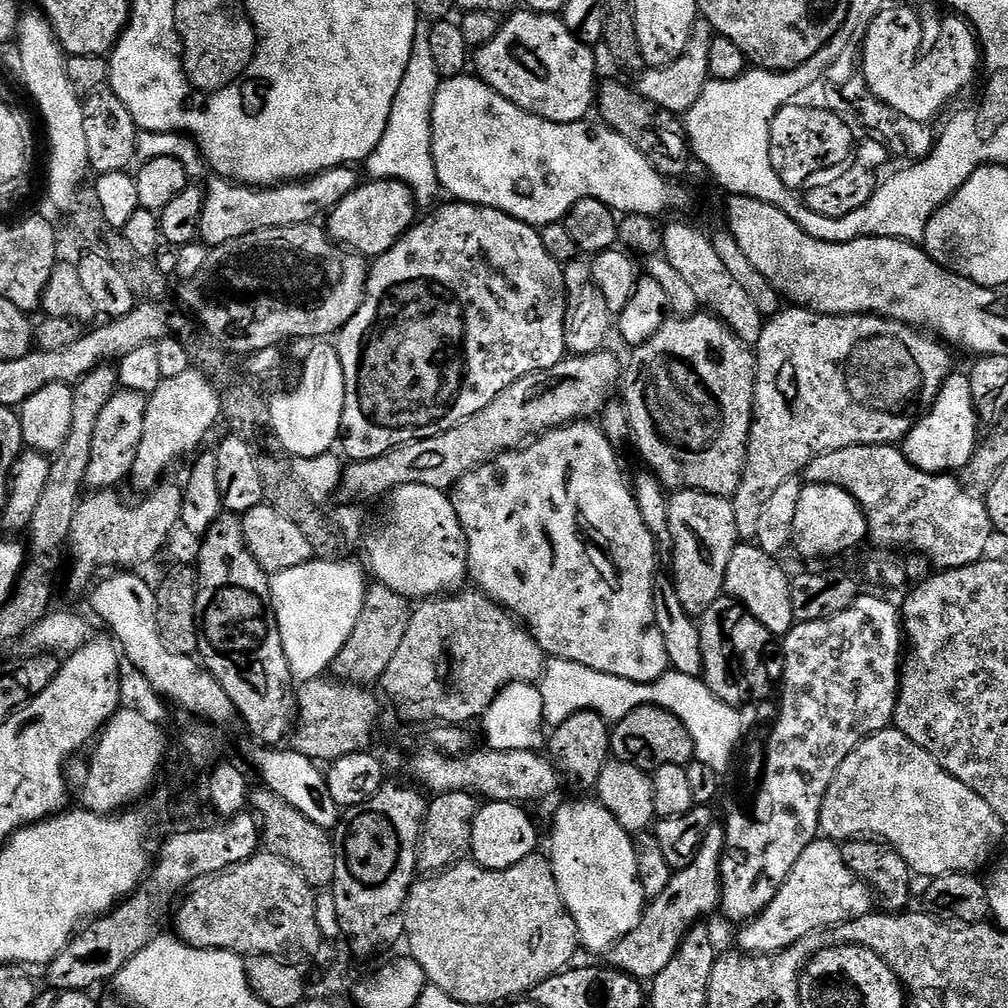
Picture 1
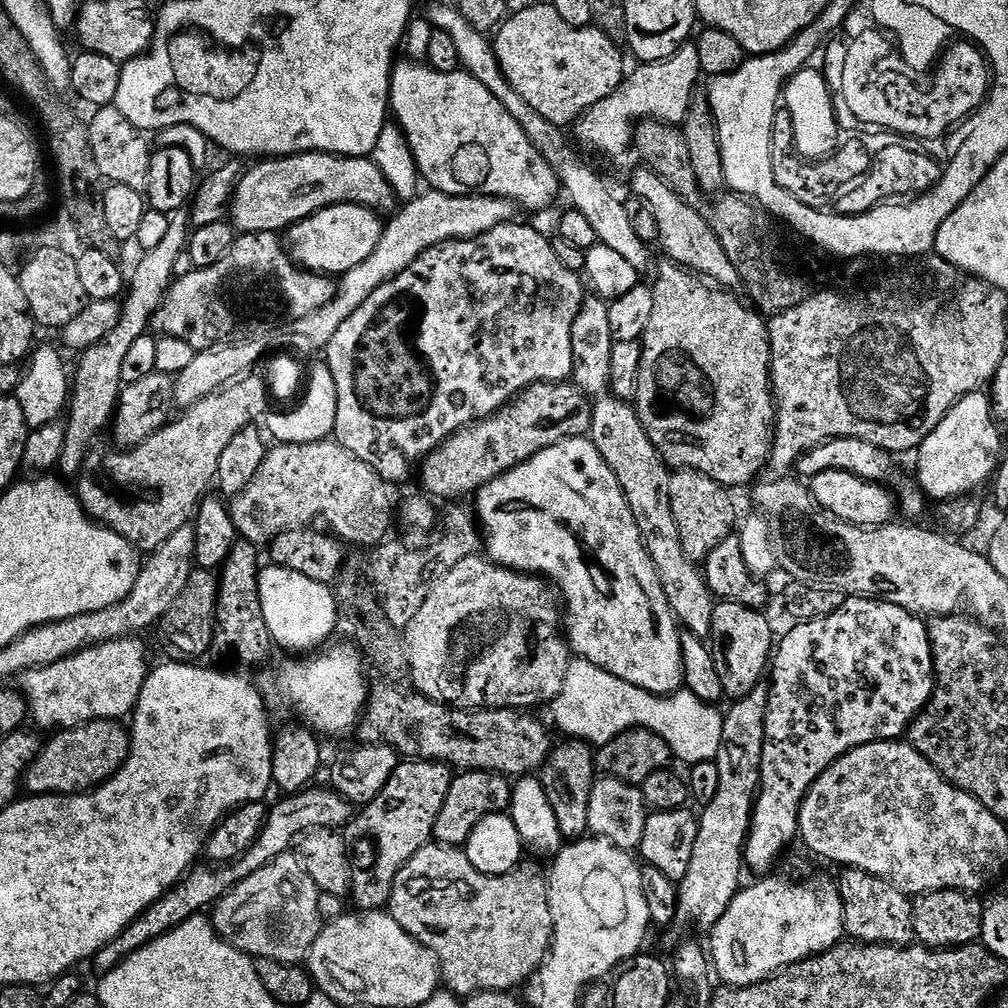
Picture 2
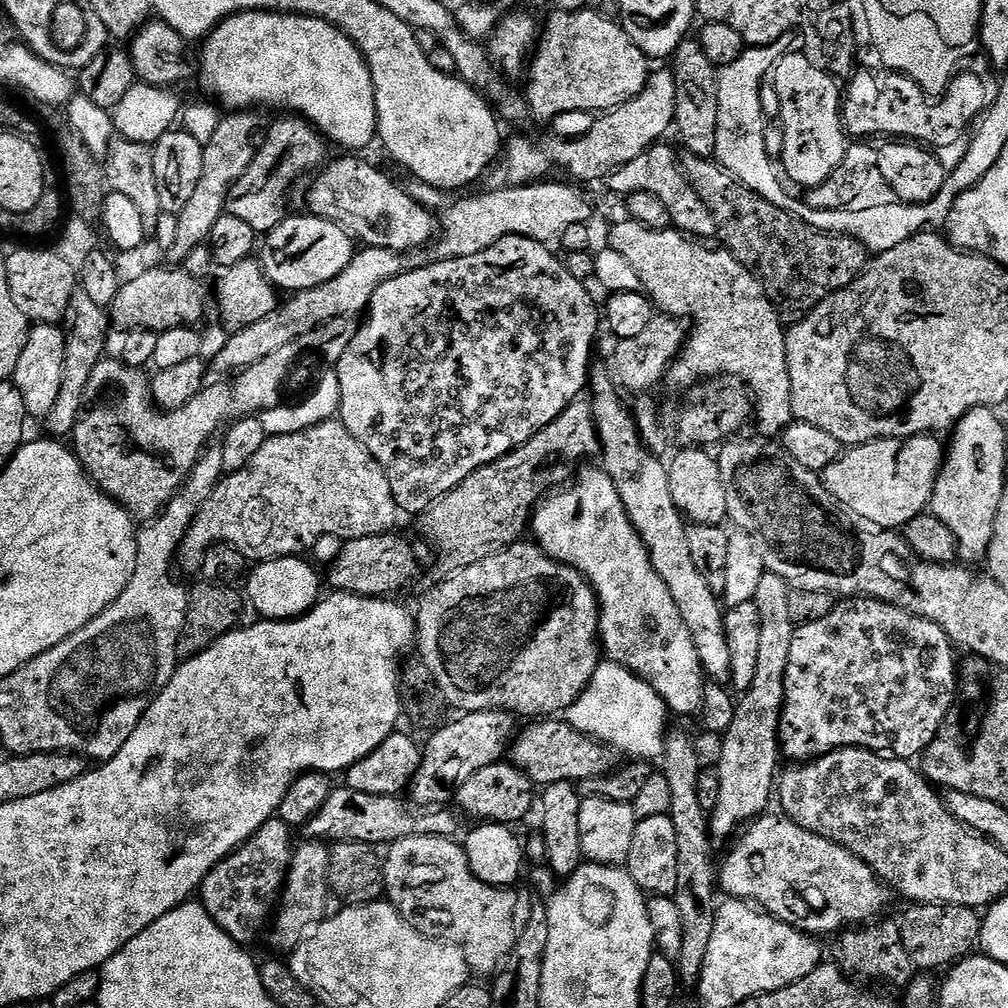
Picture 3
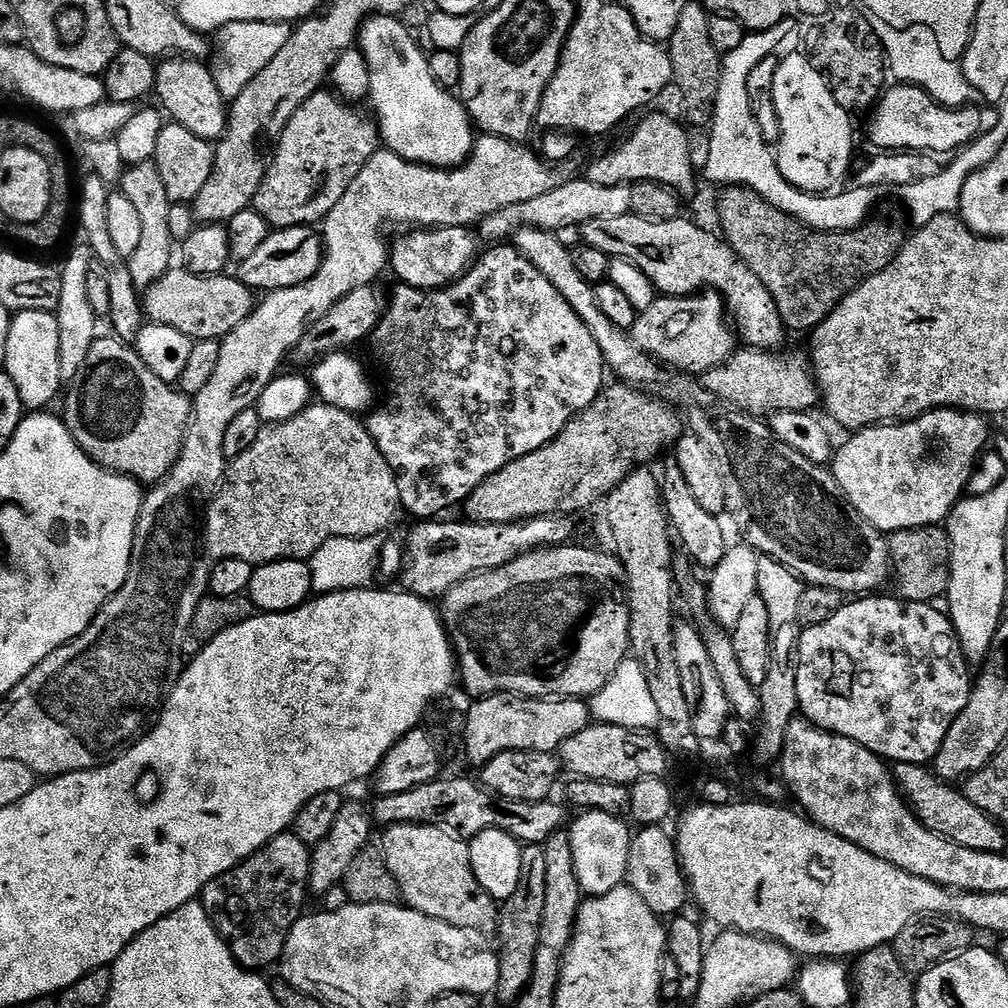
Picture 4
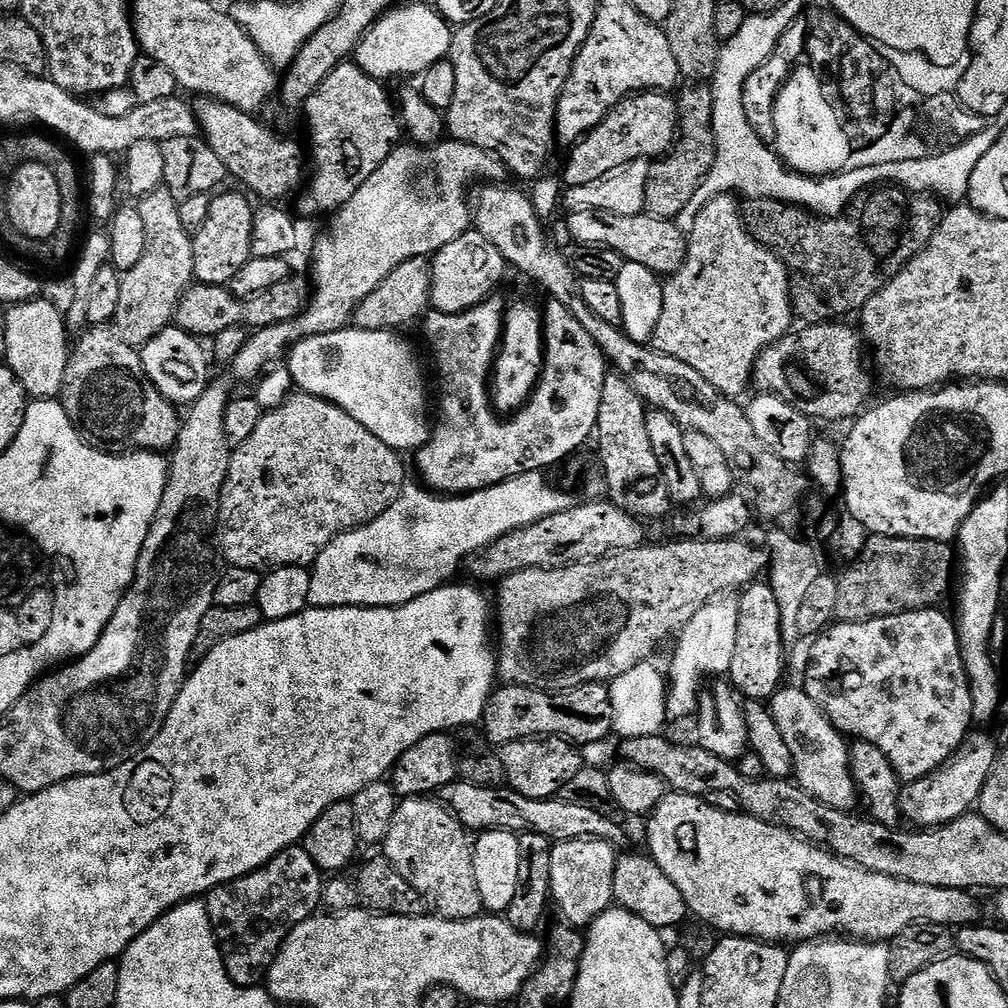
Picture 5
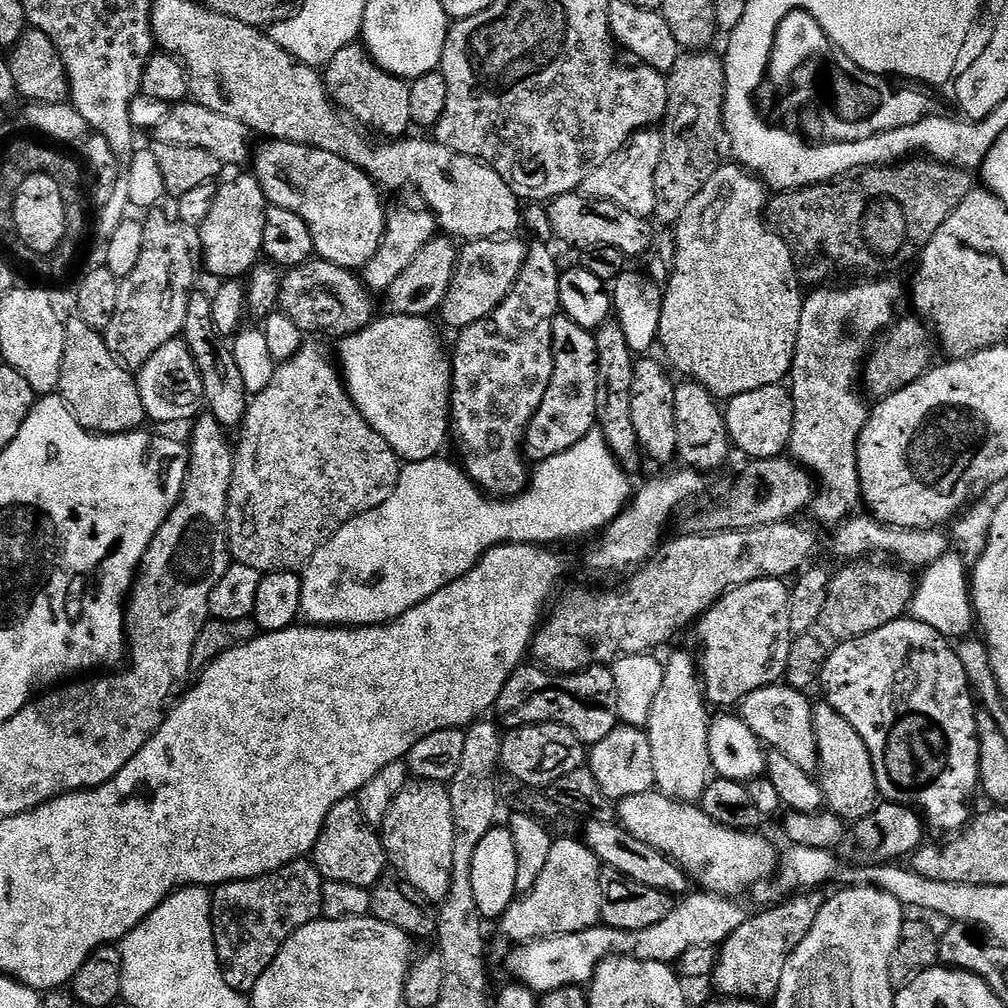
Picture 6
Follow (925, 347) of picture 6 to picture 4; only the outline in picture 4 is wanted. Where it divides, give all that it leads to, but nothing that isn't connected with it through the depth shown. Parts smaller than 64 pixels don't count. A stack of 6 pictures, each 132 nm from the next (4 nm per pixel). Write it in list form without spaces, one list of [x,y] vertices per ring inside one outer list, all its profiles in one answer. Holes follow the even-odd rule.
[[[741,347],[732,353],[724,364],[714,370],[703,373],[702,385],[707,392],[715,394],[717,400],[729,409],[745,412],[748,416],[770,418],[775,412],[812,412],[821,403],[820,386],[816,374],[812,371],[812,362],[807,355],[789,350],[765,350],[763,348]]]

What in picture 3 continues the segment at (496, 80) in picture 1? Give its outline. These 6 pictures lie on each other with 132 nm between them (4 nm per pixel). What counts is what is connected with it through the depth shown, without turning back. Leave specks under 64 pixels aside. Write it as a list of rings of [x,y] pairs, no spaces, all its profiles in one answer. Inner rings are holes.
[[[591,10],[553,11],[551,15],[548,21],[543,21],[542,31],[526,72],[526,99],[533,117],[541,116],[544,120],[552,120],[555,116],[568,116],[571,112],[603,114],[630,102],[630,98],[634,98],[644,89],[650,75],[650,57],[638,50],[638,46],[634,46],[623,24]]]

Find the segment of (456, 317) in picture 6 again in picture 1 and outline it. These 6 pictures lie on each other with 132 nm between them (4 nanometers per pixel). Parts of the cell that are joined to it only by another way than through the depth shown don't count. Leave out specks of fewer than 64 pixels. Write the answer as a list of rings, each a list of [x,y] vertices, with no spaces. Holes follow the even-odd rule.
[[[352,166],[331,168],[295,182],[280,182],[275,186],[249,186],[235,180],[212,178],[204,188],[199,239],[209,249],[234,242],[246,234],[254,234],[267,228],[285,228],[319,221],[320,215],[336,208],[358,185],[357,169]]]

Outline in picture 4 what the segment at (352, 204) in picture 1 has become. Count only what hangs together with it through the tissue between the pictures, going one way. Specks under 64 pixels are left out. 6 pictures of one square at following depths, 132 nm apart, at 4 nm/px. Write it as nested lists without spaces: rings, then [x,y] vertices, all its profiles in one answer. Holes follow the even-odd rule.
[[[304,225],[275,229],[269,233],[268,238],[262,242],[261,248],[253,257],[237,265],[236,276],[247,288],[253,290],[261,288],[261,293],[267,294],[275,288],[289,288],[306,282],[317,273],[323,259],[323,237],[313,227]]]

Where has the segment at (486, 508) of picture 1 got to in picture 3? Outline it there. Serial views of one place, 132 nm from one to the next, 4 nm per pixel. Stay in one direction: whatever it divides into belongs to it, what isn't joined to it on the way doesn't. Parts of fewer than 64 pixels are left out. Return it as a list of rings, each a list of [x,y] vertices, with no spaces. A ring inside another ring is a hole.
[[[603,467],[583,468],[575,473],[576,484],[569,483],[560,490],[565,492],[557,491],[549,495],[533,511],[530,521],[531,535],[536,535],[535,543],[550,558],[582,573],[588,580],[588,585],[596,592],[596,599],[600,602],[598,644],[603,655],[645,680],[660,695],[669,713],[676,715],[677,712],[680,716],[695,717],[704,697],[706,673],[700,665],[698,650],[690,638],[690,630],[686,630],[686,622],[682,622],[682,614],[678,614],[678,606],[674,606],[674,598],[670,598],[666,582],[658,578],[646,546],[626,514],[614,482],[605,474]]]

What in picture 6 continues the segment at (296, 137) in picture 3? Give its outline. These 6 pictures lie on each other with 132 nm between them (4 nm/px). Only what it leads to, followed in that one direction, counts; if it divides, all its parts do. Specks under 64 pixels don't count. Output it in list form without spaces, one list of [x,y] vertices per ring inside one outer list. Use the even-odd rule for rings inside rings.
[[[357,42],[338,50],[338,54],[334,54],[334,58],[323,65],[322,75],[324,89],[328,91],[332,103],[337,109],[345,113],[348,111],[361,129],[373,128],[381,132],[384,138],[404,138],[409,135],[408,128],[413,127],[410,118],[410,83],[382,70],[363,43]]]

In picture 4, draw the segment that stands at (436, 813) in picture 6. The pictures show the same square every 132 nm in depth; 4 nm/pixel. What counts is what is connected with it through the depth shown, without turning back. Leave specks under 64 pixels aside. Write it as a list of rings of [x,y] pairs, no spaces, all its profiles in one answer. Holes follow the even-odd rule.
[[[396,824],[393,828],[383,829],[384,848],[382,855],[390,874],[394,874],[394,882],[398,882],[400,900],[416,912],[426,914],[435,920],[446,922],[450,926],[467,928],[469,933],[481,934],[497,927],[498,901],[474,878],[474,870],[470,866],[469,841],[459,836],[450,828],[433,824]]]

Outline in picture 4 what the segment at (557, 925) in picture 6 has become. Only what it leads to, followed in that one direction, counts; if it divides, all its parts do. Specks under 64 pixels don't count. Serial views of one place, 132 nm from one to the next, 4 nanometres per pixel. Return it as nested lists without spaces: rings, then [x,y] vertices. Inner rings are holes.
[[[581,811],[577,816],[580,817],[573,822],[572,828],[570,824],[567,834],[570,851],[574,854],[574,874],[578,874],[578,886],[588,898],[610,894],[610,890],[621,887],[628,879],[633,829],[614,814]]]

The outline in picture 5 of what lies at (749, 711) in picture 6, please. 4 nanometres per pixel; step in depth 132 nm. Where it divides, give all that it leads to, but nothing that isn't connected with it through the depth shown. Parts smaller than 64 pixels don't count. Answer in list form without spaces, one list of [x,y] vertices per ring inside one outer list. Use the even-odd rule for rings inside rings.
[[[781,687],[772,696],[770,707],[774,722],[778,722],[778,730],[782,730],[794,758],[792,776],[795,783],[806,790],[806,794],[818,798],[818,802],[834,806],[834,810],[853,811],[858,804],[858,793],[848,758],[850,744],[844,733],[828,721],[827,714],[804,693],[803,687]]]

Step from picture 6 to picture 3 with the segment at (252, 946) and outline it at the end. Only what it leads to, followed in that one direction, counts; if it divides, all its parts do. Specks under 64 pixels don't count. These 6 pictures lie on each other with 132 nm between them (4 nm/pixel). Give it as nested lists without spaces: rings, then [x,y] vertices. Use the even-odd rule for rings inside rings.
[[[273,818],[264,823],[244,844],[238,846],[218,866],[206,874],[204,881],[200,883],[198,889],[199,903],[214,918],[214,922],[221,930],[233,940],[235,944],[249,946],[260,935],[265,935],[270,921],[274,916],[274,909],[280,899],[280,894],[284,886],[284,879],[288,876],[288,867],[292,864],[292,853],[294,851],[293,829],[289,828],[286,822],[279,818]]]

